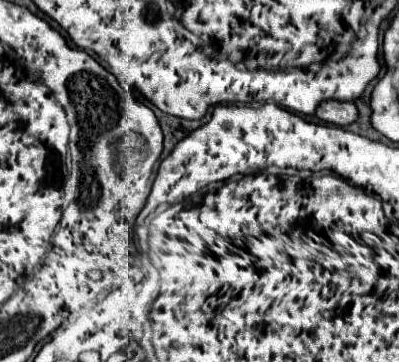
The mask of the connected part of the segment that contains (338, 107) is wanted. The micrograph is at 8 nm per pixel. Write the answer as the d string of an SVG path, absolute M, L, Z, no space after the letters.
M322 101L314 115L324 123L346 127L358 117L358 109L348 101Z

